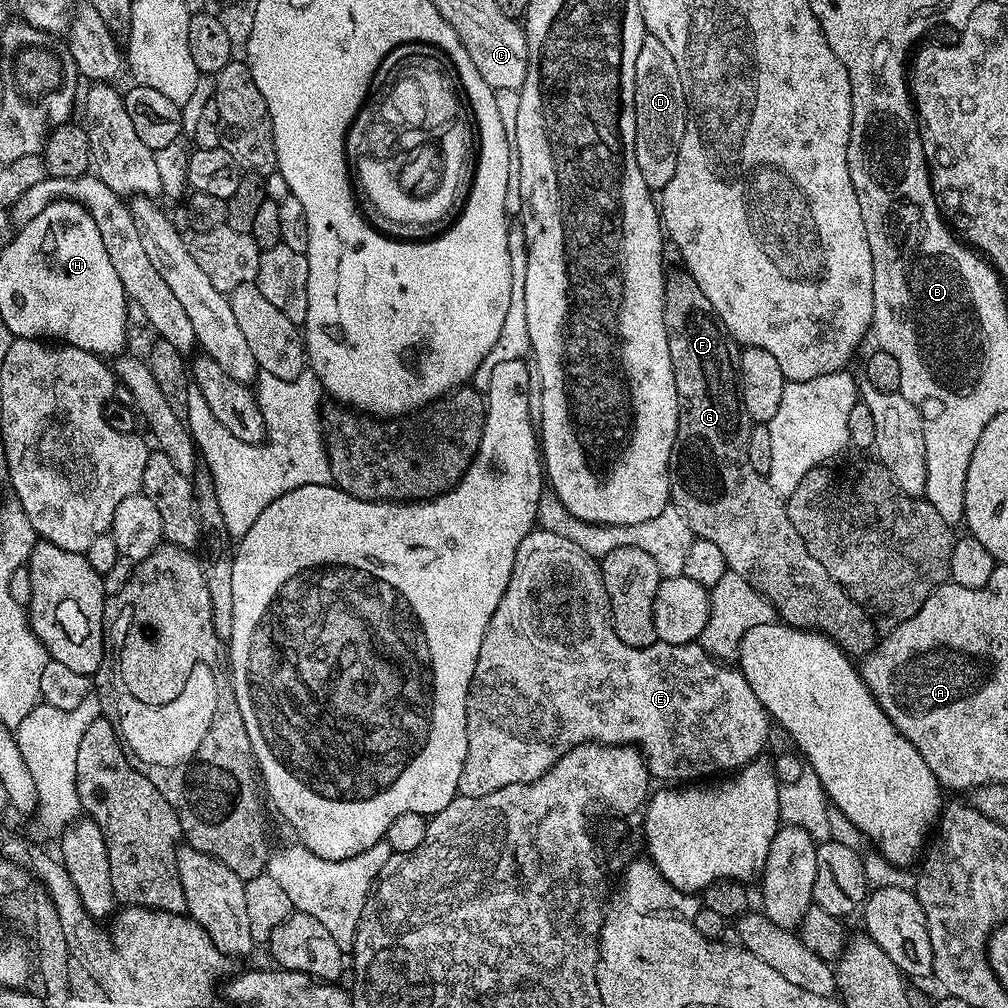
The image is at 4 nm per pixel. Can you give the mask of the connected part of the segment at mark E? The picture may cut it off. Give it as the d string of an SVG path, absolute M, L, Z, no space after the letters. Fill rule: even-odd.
M533 530L526 534L526 538L522 538L514 554L510 580L486 626L482 646L478 650L478 662L474 666L474 674L466 698L468 745L458 792L461 796L481 796L490 794L502 786L529 784L544 774L558 758L565 756L571 748L589 742L623 744L639 748L640 753L644 755L644 761L648 764L649 777L656 779L657 776L660 782L696 782L701 778L712 778L717 774L728 774L733 770L739 770L751 760L757 759L763 753L760 751L763 750L764 743L768 740L768 724L770 725L768 713L765 712L762 702L758 702L754 690L750 690L750 682L746 682L739 667L717 660L699 642L691 644L657 642L645 648L626 646L626 642L622 642L622 638L614 634L612 611L608 605L608 595L599 563L593 557L587 556L577 544L570 542L570 538L562 538L562 534L553 532Z

